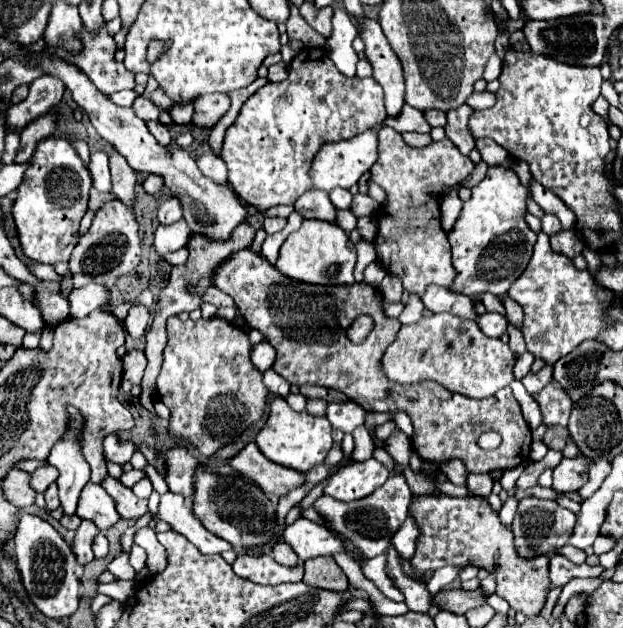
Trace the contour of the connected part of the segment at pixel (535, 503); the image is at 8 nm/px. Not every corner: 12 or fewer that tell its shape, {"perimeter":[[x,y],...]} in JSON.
{"perimeter":[[527,496],[511,530],[519,546],[551,554],[577,516],[555,500]]}

